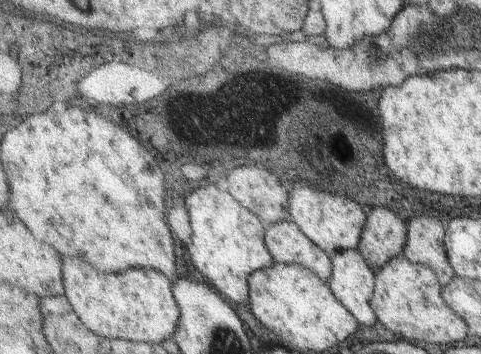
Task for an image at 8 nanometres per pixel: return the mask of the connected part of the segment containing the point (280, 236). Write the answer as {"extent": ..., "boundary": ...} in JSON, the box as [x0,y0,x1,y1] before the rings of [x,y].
{"extent":[266,219,333,281],"boundary":[[[289,219],[268,225],[266,233],[269,251],[273,253],[273,257],[277,257],[279,263],[307,265],[323,281],[331,279],[333,256],[310,240],[295,220]]]}

